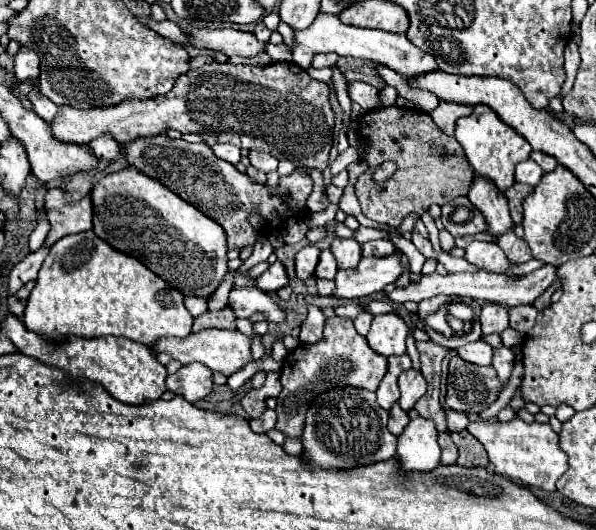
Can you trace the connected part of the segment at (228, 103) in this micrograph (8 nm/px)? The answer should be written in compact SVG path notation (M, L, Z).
M211 62L181 74L167 96L157 96L153 100L123 100L115 106L87 110L67 104L59 106L51 122L51 134L65 144L83 146L105 134L125 144L139 136L165 134L173 128L181 134L199 134L207 146L235 144L241 150L259 150L277 160L291 160L295 166L325 170L335 126L329 94L331 90L325 82L313 80L293 62L275 62L263 68Z

